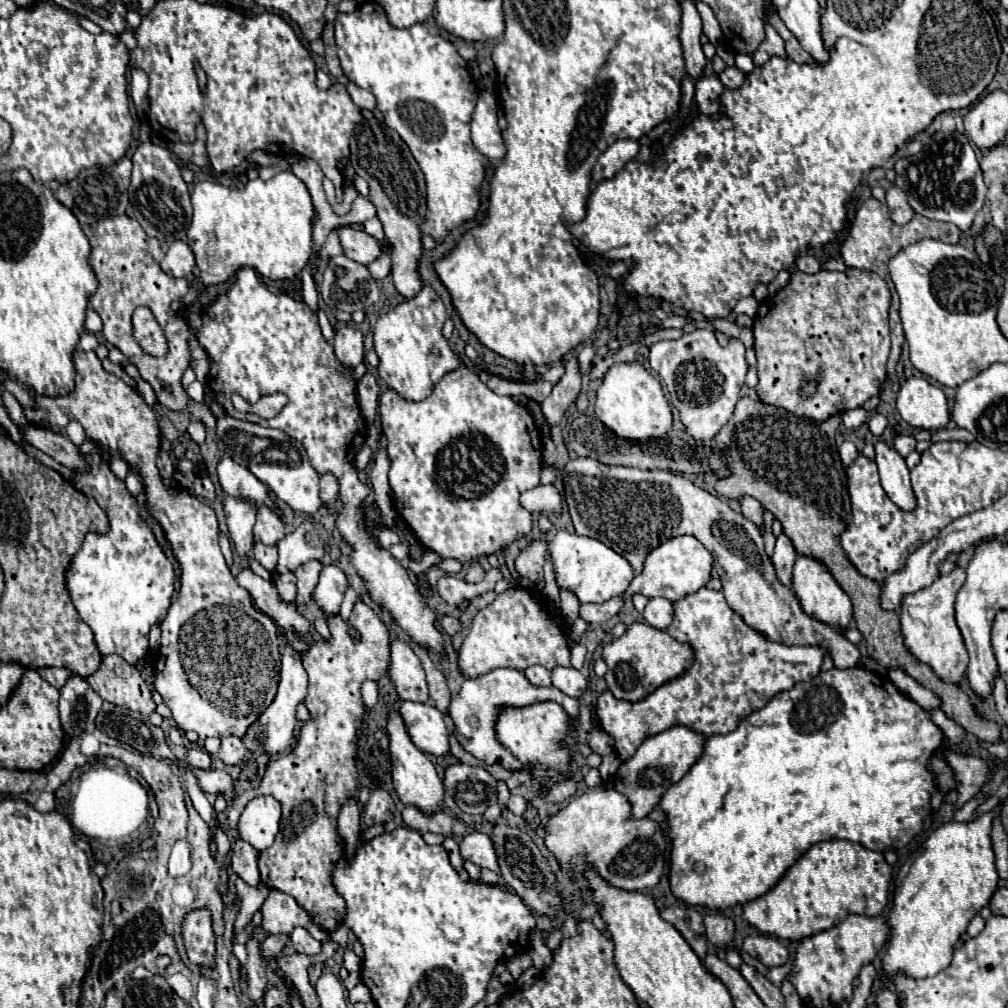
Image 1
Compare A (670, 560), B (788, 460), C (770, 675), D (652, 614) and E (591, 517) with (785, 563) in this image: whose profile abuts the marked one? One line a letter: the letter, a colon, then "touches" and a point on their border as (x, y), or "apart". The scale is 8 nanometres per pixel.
A: apart
B: touches (791, 543)
C: apart
D: apart
E: touches (776, 573)

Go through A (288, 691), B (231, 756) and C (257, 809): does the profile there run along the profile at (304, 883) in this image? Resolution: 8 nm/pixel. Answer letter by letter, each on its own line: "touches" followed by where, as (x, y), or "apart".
A: touches (307, 677)
B: apart
C: touches (280, 815)

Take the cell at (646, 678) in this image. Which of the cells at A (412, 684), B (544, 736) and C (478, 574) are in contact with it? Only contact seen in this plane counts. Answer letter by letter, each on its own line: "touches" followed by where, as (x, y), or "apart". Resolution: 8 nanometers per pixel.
A: apart
B: apart
C: apart

